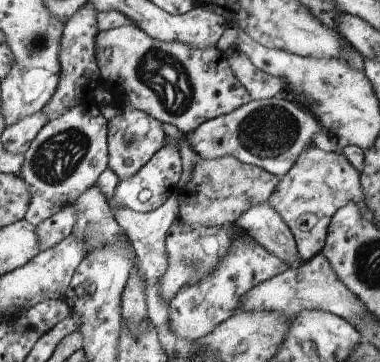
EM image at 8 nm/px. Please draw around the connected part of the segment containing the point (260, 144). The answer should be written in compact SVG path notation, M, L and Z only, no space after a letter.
M278 93L271 99L251 100L248 104L234 110L233 113L206 121L197 130L184 135L184 140L202 159L212 159L222 156L234 156L240 162L262 167L269 174L284 176L294 166L298 156L313 146L314 134L325 132L320 123L307 111L301 108L286 93Z

